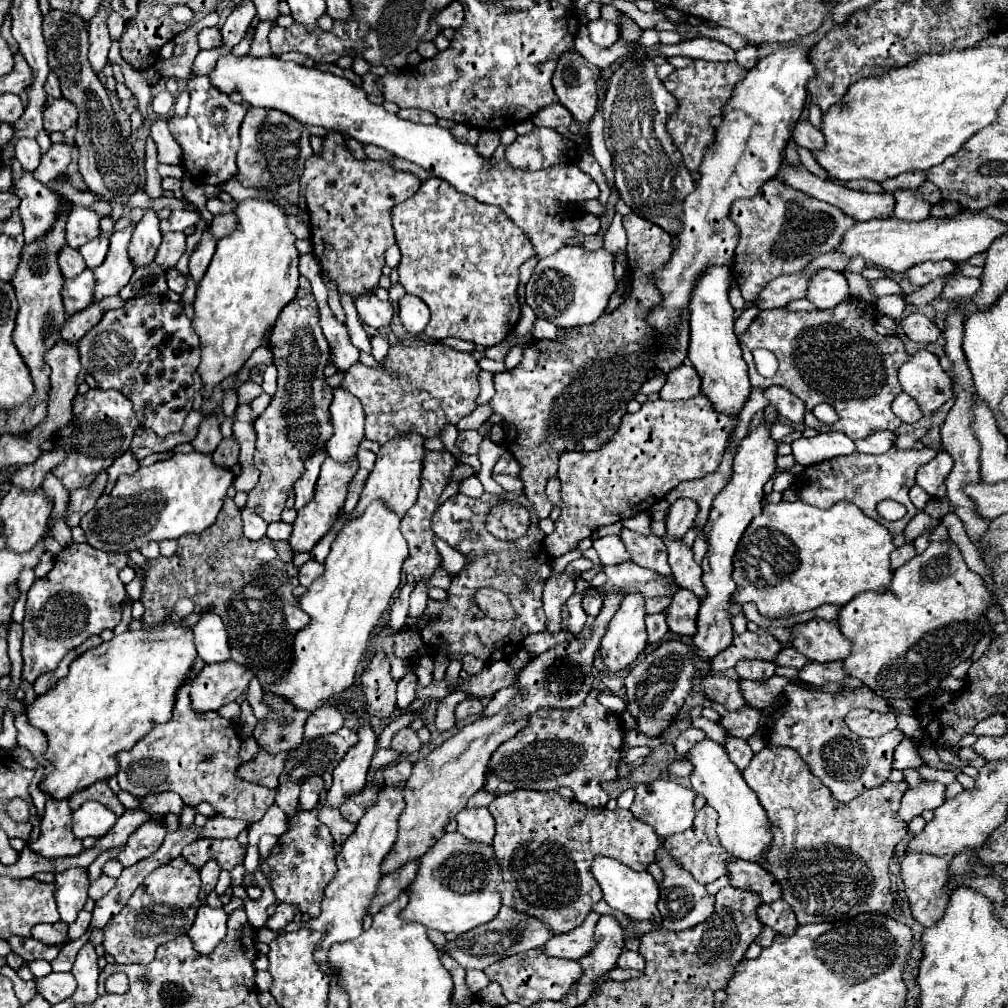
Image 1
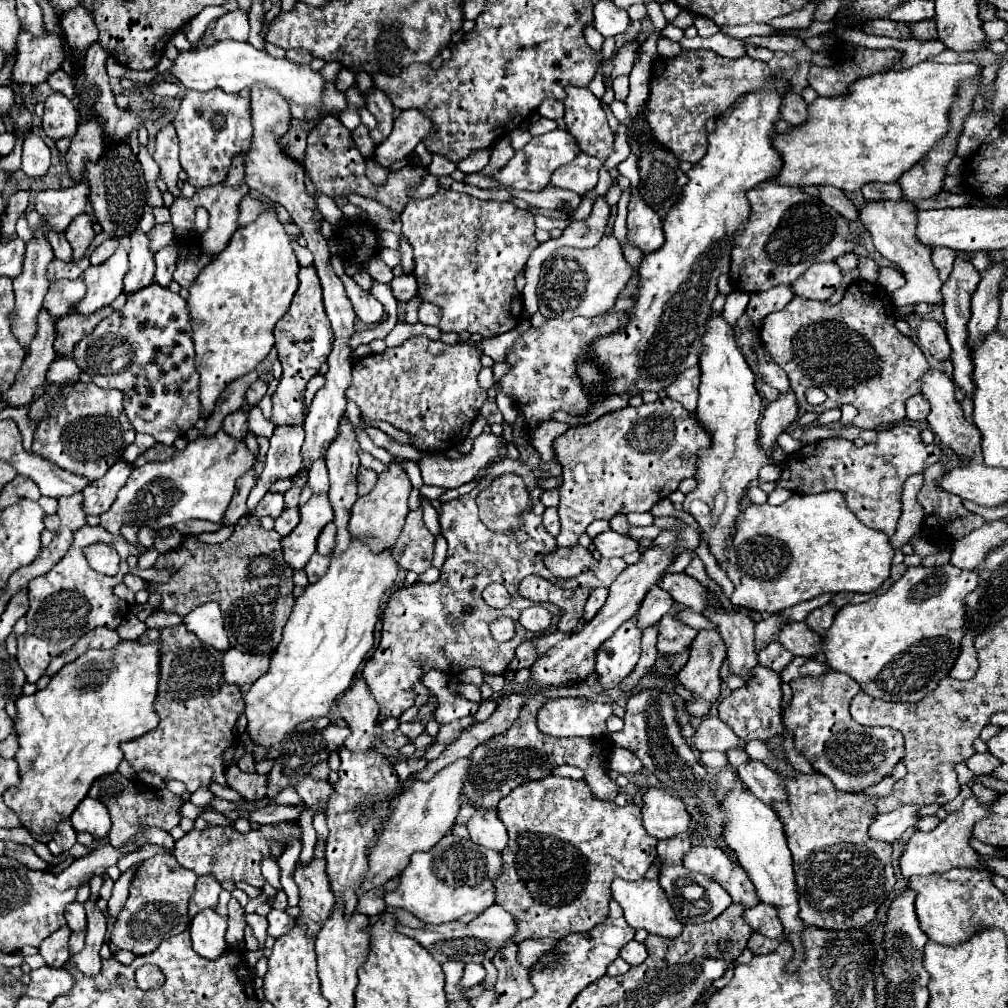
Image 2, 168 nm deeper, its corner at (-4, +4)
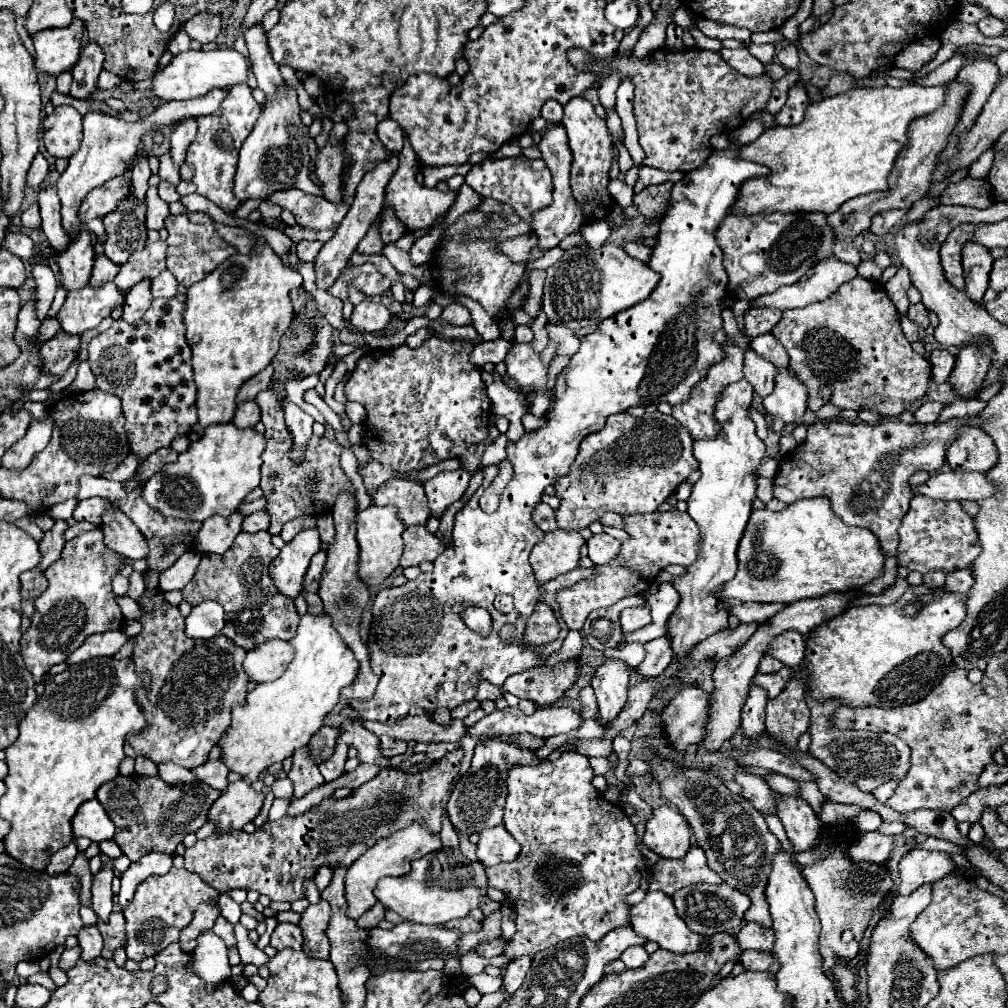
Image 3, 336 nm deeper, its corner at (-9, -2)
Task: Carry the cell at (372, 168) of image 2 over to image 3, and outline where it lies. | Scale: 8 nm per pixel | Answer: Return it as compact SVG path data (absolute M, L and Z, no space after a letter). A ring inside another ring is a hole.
M385 212L383 214L383 222L381 222L381 238L383 238L383 242L385 244L389 244L389 242L395 242L395 240L399 240L399 238L403 238L403 236L407 236L413 230L409 230L407 226L403 226L401 220L397 220L397 218L393 218L393 212Z

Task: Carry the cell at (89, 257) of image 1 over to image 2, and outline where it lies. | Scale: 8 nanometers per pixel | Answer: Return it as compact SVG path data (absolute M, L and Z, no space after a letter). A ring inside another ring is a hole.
M116 238L104 240L104 242L98 244L98 246L94 248L94 252L90 254L90 262L92 262L92 264L102 264L102 262L106 262L106 260L112 256L112 250L116 250L116 246L118 246L118 240L116 240Z

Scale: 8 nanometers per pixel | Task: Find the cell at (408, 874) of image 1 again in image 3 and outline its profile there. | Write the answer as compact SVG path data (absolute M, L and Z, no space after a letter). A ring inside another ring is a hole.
M377 904L377 906L373 906L365 916L357 918L357 926L359 926L359 928L365 928L365 930L371 930L371 928L375 928L375 926L384 919L384 914L385 908L383 908L381 904Z

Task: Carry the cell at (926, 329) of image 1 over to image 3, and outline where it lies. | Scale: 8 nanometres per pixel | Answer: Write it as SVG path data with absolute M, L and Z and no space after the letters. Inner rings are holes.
M933 350L931 356L929 356L929 362L931 362L933 382L937 382L937 384L947 382L949 374L951 374L951 370L955 366L955 358L947 350Z

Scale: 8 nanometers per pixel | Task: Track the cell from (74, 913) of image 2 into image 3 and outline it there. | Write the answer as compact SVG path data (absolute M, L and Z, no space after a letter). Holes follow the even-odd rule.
M83 926L81 928L79 948L81 948L81 958L89 964L93 964L93 960L101 956L103 940L101 940L101 932L97 930L97 926Z

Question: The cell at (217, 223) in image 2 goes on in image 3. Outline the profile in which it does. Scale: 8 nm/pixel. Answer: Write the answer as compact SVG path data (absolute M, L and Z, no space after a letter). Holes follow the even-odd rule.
M287 82L279 88L263 106L263 112L251 130L251 136L243 142L239 152L239 168L235 174L235 196L239 200L257 198L263 200L279 190L299 188L307 194L321 194L321 188L315 186L307 174L309 156L309 128L303 126L299 118L299 102L297 92Z

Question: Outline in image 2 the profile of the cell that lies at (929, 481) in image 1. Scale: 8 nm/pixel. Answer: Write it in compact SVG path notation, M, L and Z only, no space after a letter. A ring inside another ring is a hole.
M936 462L936 464L932 464L932 466L928 466L924 470L924 486L922 486L920 494L918 494L918 502L922 504L924 512L926 512L922 528L924 530L932 530L932 532L914 534L914 538L912 538L914 552L920 554L920 556L934 554L936 552L936 544L940 544L940 540L960 540L964 534L968 534L968 532L972 532L972 530L980 528L984 524L982 516L978 516L978 514L974 514L962 506L962 498L960 496L950 494L940 486L940 480L942 480L944 474L946 474L946 470L944 470L942 462Z

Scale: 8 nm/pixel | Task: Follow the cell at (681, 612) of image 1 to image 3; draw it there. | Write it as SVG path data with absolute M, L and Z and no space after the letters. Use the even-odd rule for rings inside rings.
M661 636L661 638L645 644L645 658L635 668L635 672L641 678L657 678L669 666L671 658L673 658L673 652L669 648L669 640L665 636Z

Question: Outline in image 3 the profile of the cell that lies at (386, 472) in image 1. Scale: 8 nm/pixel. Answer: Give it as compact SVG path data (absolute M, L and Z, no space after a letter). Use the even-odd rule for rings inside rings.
M369 506L357 514L357 544L359 544L359 568L357 576L365 580L367 586L377 586L387 580L399 566L403 548L403 524L397 518L397 508L391 506Z

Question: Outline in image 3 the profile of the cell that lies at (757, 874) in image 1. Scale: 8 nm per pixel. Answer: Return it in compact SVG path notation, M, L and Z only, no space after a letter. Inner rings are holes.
M691 846L687 856L681 860L657 860L655 864L649 866L649 872L651 872L649 892L661 890L667 896L673 896L677 890L689 884L697 884L697 882L719 884L721 882L717 872L713 872L705 864L705 854L701 852L699 846Z

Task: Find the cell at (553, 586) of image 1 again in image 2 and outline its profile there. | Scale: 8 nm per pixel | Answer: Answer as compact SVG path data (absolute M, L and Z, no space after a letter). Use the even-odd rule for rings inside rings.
M580 544L574 548L558 548L556 552L546 556L546 568L560 580L576 578L582 568L596 566L598 561L592 558L592 552L588 548L582 548Z

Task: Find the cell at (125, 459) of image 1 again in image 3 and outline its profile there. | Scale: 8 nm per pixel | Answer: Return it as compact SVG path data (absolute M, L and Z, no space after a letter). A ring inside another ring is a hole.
M87 498L87 500L79 500L77 508L73 510L73 520L77 522L93 522L95 526L101 524L101 512L105 508L111 508L111 502L105 498Z

